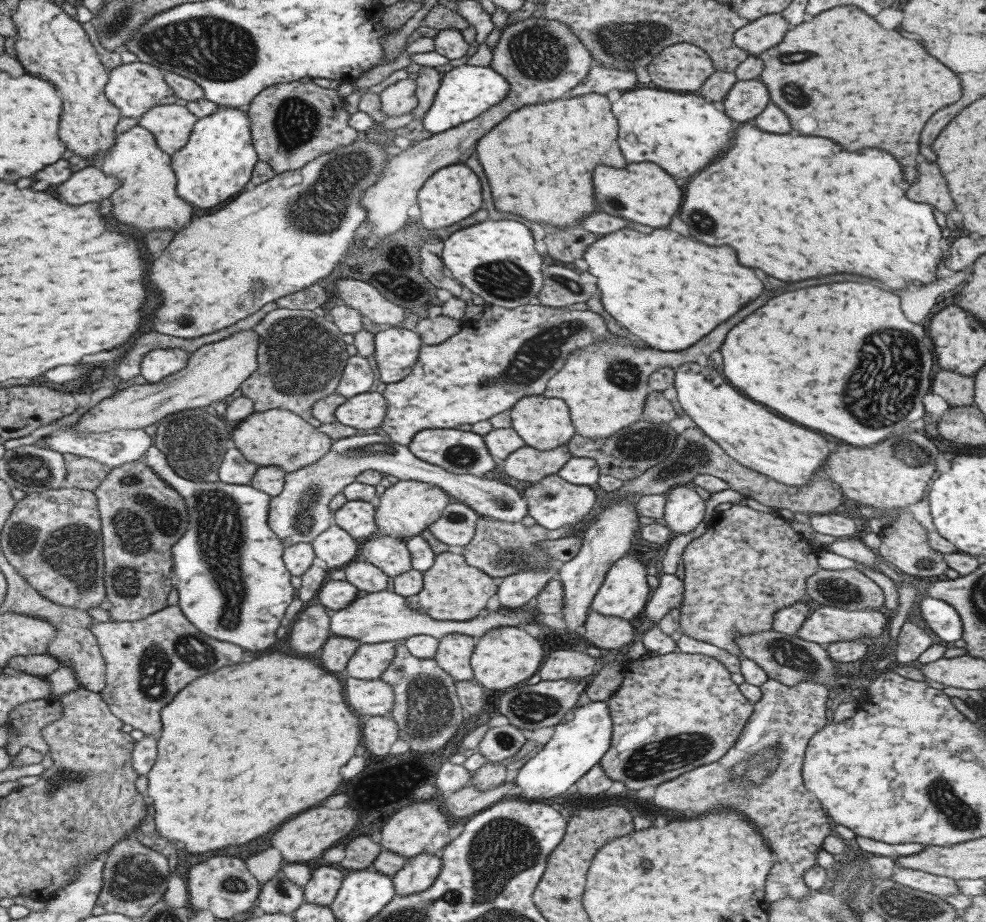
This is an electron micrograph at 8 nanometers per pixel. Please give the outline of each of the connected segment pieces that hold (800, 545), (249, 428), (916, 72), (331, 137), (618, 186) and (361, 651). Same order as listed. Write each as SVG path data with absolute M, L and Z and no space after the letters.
M737 504L715 512L705 524L703 534L691 540L681 554L684 576L683 600L678 608L680 632L741 659L734 644L738 635L757 635L772 631L775 610L797 601L807 601L805 579L817 571L818 551L815 545L808 542L801 533L791 529L789 523L776 513L757 511Z
M283 409L249 414L237 423L229 436L243 457L258 466L248 485L270 497L282 491L285 472L293 472L319 460L329 450L332 442L316 426L309 425L294 412Z
M851 5L835 6L833 8L824 10L815 16L812 16L808 22L803 21L795 26L791 26L790 29L781 38L781 42L764 50L757 55L762 62L762 71L758 76L758 79L767 87L769 93L769 100L775 106L779 106L789 122L791 122L791 128L797 130L799 134L815 134L815 136L823 136L823 138L831 138L835 142L841 142L841 146L845 146L845 150L859 150L859 148L881 148L881 150L889 150L889 154L893 154L897 158L897 162L901 162L901 168L903 168L903 176L905 176L905 183L909 184L915 182L917 178L917 162L915 162L915 156L919 154L919 134L921 134L921 128L923 124L927 122L927 118L937 112L939 108L959 100L961 96L961 84L957 80L957 76L947 70L943 64L939 64L933 56L927 56L927 52L923 50L923 46L915 40L907 40L903 36L899 36L895 30L883 30L871 16L867 16L865 11Z
M311 81L277 83L261 89L261 92L244 108L249 117L249 131L258 161L265 162L275 174L280 174L289 170L298 170L314 158L339 146L353 143L357 139L358 132L351 125L347 125L350 114L344 108L344 99L337 95L337 91L319 87Z
M653 162L629 164L621 170L609 166L595 166L591 182L593 182L593 200L597 208L594 212L605 212L609 216L619 216L643 224L641 229L665 228L671 216L679 208L679 198L681 198L679 186L669 174L665 174Z
M401 641L359 645L346 662L343 670L345 677L361 681L378 679L393 659L396 644L401 644Z

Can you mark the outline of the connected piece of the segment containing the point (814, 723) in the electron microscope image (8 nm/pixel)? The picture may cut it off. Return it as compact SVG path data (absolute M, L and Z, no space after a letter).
M767 679L759 686L761 697L752 704L753 712L749 715L737 741L717 761L684 772L681 776L662 782L655 787L651 796L651 806L667 808L673 812L696 816L707 810L720 807L741 814L747 822L753 824L753 830L761 834L765 844L773 855L772 865L765 880L764 899L768 905L781 898L803 900L811 891L803 883L803 872L817 864L817 851L823 839L832 834L829 830L830 818L822 809L817 798L802 784L802 761L809 738L821 729L827 720L824 712L830 692L826 687L813 682L801 682L795 687L787 687L776 680Z

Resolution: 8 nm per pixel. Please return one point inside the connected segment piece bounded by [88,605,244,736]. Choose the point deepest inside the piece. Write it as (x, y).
(146, 661)

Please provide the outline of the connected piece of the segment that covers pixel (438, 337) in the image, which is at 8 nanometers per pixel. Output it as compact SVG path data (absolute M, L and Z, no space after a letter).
M438 315L434 318L425 317L416 322L413 330L419 335L423 345L433 345L443 342L453 336L463 326L459 320L449 318L449 315Z

